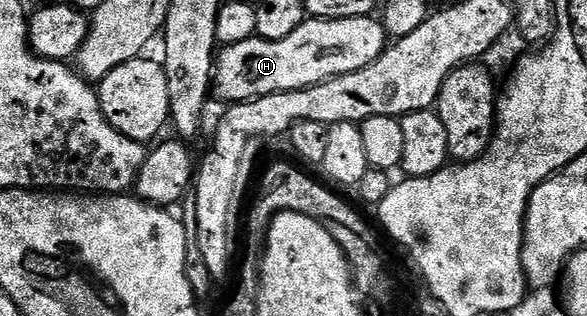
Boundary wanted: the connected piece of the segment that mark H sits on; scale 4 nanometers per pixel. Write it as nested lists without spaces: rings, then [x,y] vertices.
[[[372,16],[341,20],[305,20],[294,34],[281,40],[253,38],[227,45],[215,57],[214,92],[232,104],[243,104],[259,96],[309,88],[327,80],[362,70],[384,53],[390,37],[383,23]]]

